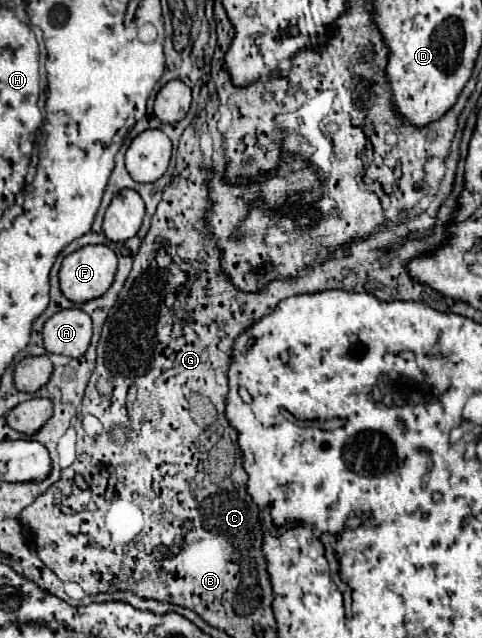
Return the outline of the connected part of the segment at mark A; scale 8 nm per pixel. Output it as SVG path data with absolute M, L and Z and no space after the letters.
M65 309L55 313L43 325L43 343L47 353L81 357L91 343L91 317L81 309Z

